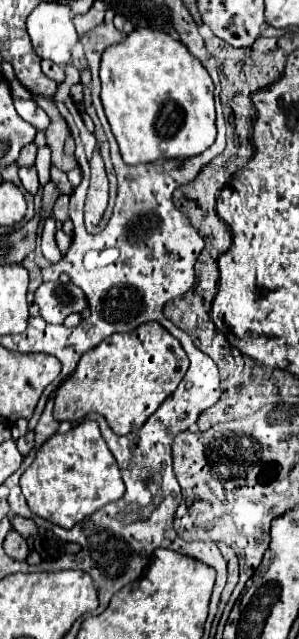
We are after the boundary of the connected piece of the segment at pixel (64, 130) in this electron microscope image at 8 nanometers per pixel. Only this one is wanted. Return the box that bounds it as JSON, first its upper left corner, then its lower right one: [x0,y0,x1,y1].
[33,95,69,155]

